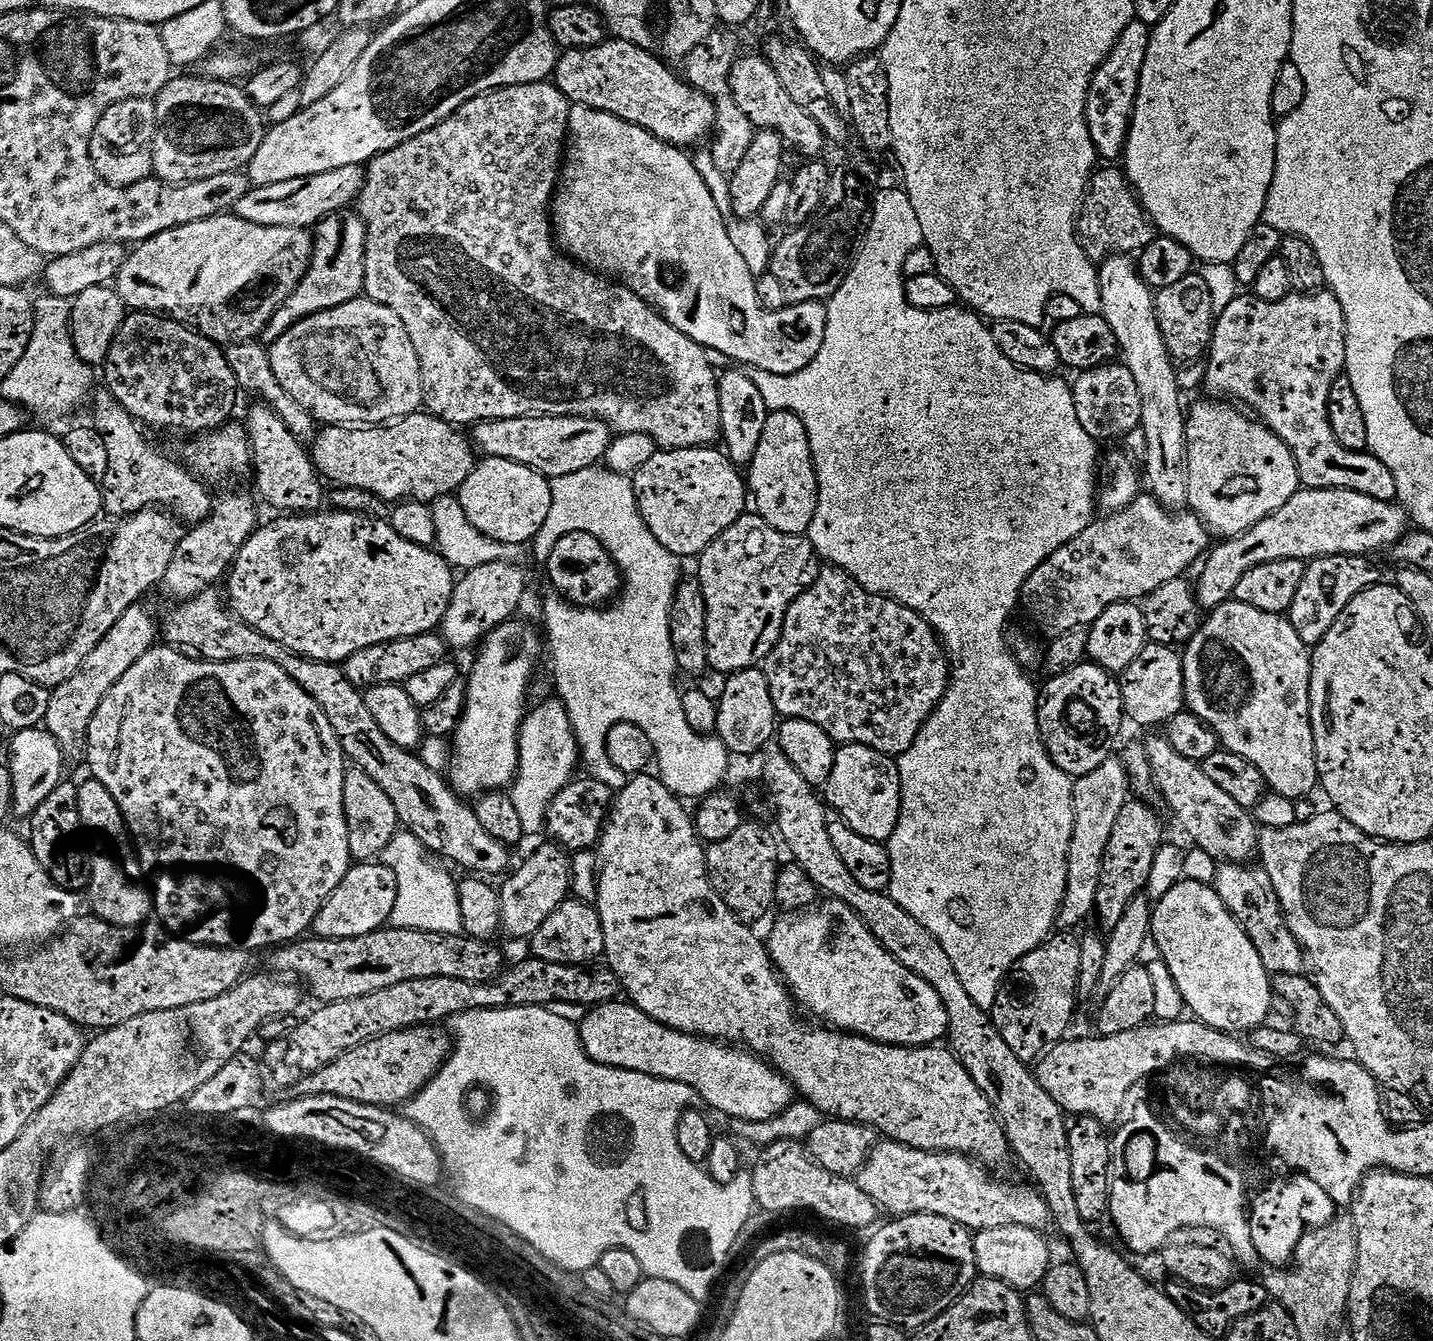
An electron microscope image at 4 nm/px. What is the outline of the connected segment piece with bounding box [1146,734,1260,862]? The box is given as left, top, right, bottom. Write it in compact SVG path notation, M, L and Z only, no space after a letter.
M1167 735L1152 736L1146 740L1146 747L1153 769L1153 779L1156 781L1158 790L1166 796L1167 802L1172 806L1173 812L1180 819L1180 824L1192 835L1192 840L1208 856L1213 856L1216 862L1248 862L1251 856L1255 857L1260 842L1260 832L1249 809L1238 806L1226 790L1220 789L1213 779L1208 778L1203 767L1197 761L1186 758L1172 745Z

